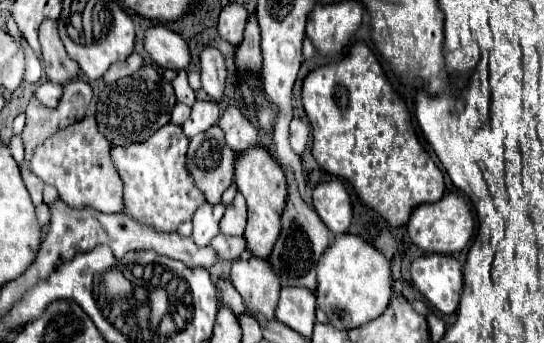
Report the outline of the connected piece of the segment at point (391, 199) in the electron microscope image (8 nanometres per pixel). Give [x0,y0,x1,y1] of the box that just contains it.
[301,42,445,226]

